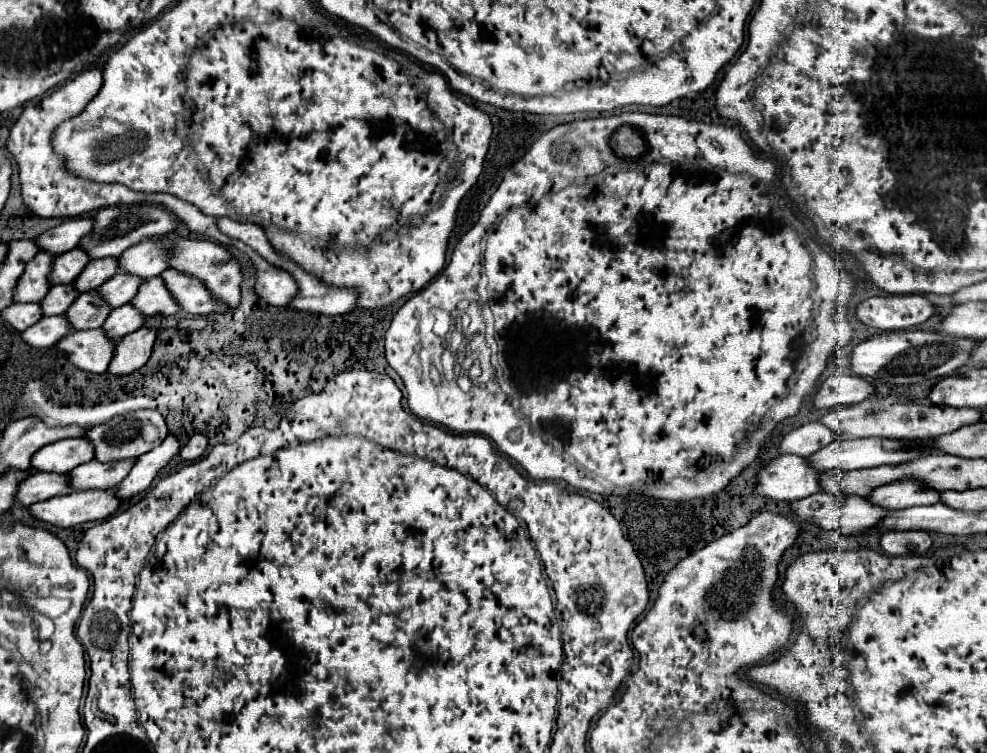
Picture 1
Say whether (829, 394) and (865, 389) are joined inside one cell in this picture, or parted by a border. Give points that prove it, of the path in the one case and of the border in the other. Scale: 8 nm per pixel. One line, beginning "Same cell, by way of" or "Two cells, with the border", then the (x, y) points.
Same cell, by way of (846, 396)

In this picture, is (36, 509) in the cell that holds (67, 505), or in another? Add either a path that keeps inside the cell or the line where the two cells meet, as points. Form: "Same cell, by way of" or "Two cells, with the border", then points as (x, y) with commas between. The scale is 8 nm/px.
Same cell, by way of (51, 507)

